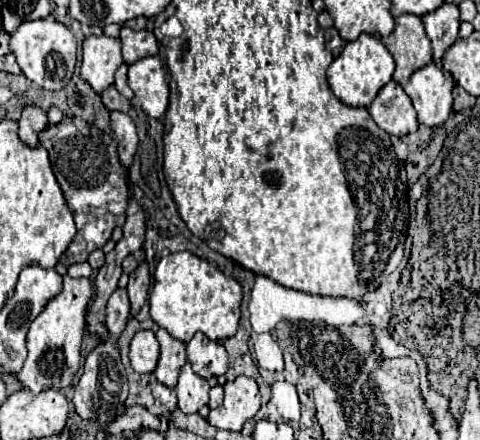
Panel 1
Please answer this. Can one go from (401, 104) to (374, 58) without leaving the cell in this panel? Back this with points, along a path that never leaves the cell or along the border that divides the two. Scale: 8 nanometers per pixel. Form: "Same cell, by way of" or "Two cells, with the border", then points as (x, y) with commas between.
Two cells, with the border (367, 108), (374, 101), (374, 98), (376, 98), (376, 94), (378, 94), (378, 92), (386, 84), (388, 84), (390, 80), (393, 79)

